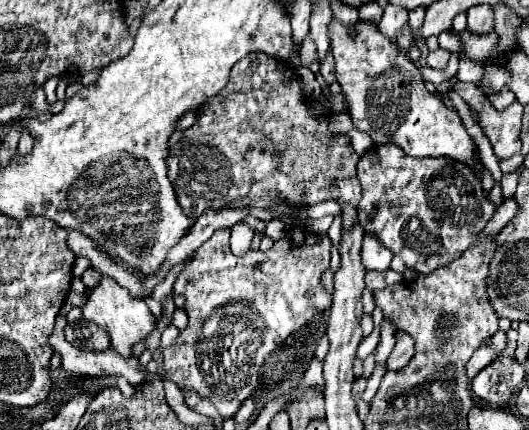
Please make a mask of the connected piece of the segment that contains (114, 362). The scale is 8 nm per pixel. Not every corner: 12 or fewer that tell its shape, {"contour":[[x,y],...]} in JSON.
{"contour":[[57,316],[49,346],[61,368],[79,376],[125,376],[133,386],[147,374],[137,358],[113,350],[83,352],[65,340],[67,318]]}

